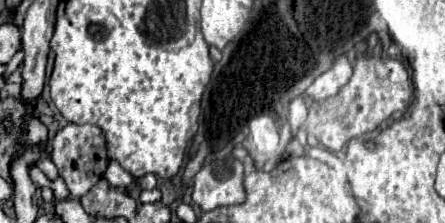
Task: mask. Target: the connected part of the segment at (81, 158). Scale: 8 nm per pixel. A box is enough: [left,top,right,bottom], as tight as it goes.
[50,123,106,197]

